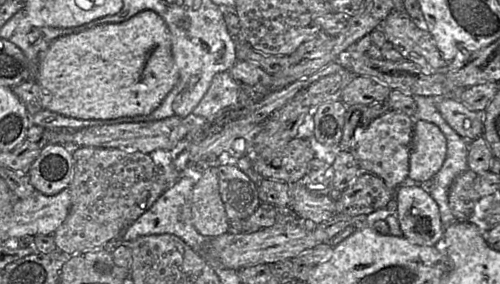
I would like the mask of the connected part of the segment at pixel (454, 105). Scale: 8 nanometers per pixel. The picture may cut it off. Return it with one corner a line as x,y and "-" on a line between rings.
457,97
437,99
437,108
447,123
465,140
483,135
484,111
471,110

